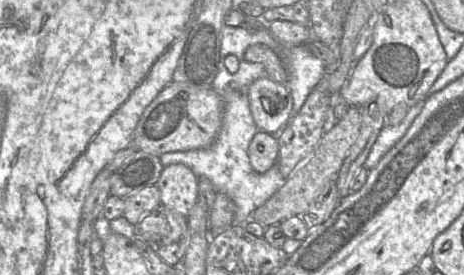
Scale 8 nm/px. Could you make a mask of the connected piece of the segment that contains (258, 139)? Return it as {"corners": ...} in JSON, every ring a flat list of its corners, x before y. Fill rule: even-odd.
{"corners":[[258,130,248,146,248,157,255,172,265,173,278,160,279,145,277,136]]}

